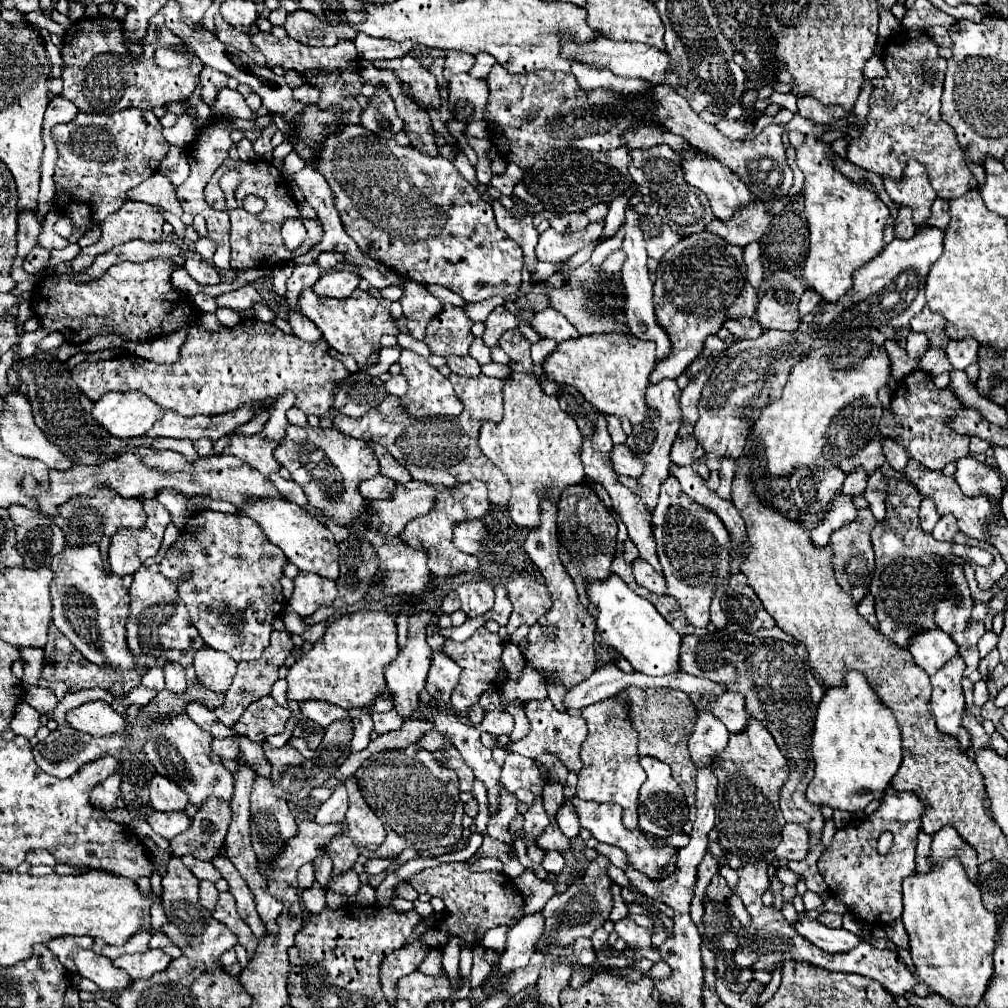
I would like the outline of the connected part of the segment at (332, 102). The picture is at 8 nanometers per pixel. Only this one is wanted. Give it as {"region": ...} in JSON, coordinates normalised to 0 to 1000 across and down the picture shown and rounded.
{"region":[[[256,33],[250,37],[250,43],[260,51],[260,55],[264,57],[264,64],[268,68],[274,64],[278,64],[280,68],[292,68],[304,78],[304,82],[313,86],[317,90],[317,98],[313,104],[319,110],[337,104],[343,96],[357,94],[359,74],[355,70],[356,57],[352,44],[347,39],[337,39],[329,47],[308,47],[308,45],[302,45],[294,39],[290,39],[290,37],[276,39],[270,33]]]}

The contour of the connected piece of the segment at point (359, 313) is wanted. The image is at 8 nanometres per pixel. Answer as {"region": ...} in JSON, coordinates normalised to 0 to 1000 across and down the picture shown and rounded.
{"region":[[[302,287],[298,293],[298,305],[300,305],[300,311],[319,328],[323,340],[337,350],[351,354],[357,368],[365,366],[367,352],[377,350],[379,332],[395,332],[395,324],[387,309],[383,305],[377,305],[371,299],[371,295],[359,287],[353,287],[343,297],[319,295],[319,293],[313,293],[310,287]]]}

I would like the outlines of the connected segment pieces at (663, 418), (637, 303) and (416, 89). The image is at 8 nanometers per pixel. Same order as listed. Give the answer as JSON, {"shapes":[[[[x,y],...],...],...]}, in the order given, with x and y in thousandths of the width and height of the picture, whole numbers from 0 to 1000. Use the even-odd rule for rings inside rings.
{"shapes":[[[[661,376],[661,378],[653,378],[653,380],[645,380],[643,388],[641,388],[641,398],[645,400],[645,404],[649,404],[653,408],[653,416],[643,416],[635,422],[627,424],[627,430],[621,436],[621,441],[625,443],[625,447],[629,449],[629,453],[633,453],[639,459],[639,467],[637,473],[631,475],[631,485],[629,491],[637,493],[637,499],[643,503],[643,509],[649,507],[651,495],[653,495],[653,483],[655,479],[665,471],[663,465],[667,461],[663,449],[667,445],[667,439],[671,436],[671,430],[675,426],[675,384],[671,382],[671,376]]],[[[621,205],[621,235],[617,241],[619,249],[621,249],[621,261],[617,265],[617,283],[619,283],[619,309],[623,314],[623,322],[629,334],[633,336],[645,336],[651,340],[651,358],[661,356],[661,352],[665,352],[667,342],[665,342],[665,334],[663,330],[657,326],[657,322],[653,322],[651,318],[651,311],[649,311],[649,299],[647,299],[647,281],[643,277],[643,253],[641,253],[641,239],[639,233],[633,225],[633,211],[627,205]]],[[[399,57],[399,59],[385,59],[385,61],[373,61],[375,66],[393,68],[395,76],[399,76],[399,82],[405,82],[409,86],[411,96],[419,102],[419,106],[435,106],[435,84],[431,80],[431,74],[425,72],[425,68],[419,64],[417,57]]]]}

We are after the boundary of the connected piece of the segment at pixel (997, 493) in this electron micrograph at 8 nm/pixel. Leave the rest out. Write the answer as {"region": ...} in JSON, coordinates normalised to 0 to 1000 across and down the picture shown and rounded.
{"region":[[[966,453],[950,455],[946,473],[958,493],[970,493],[970,491],[978,491],[978,489],[988,493],[990,497],[994,493],[994,487],[996,487],[994,473],[984,463],[968,457]]]}

